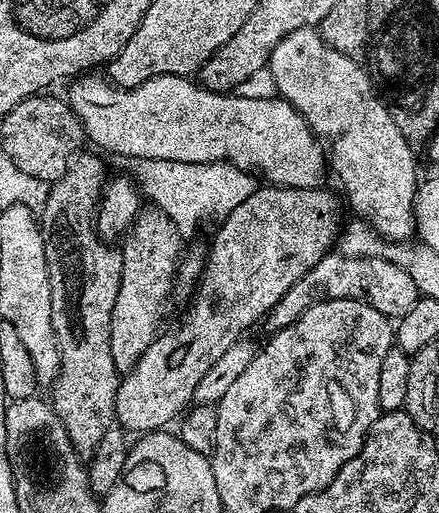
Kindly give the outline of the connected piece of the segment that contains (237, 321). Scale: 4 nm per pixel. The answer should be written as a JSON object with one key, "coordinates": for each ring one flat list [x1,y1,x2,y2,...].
{"coordinates":[[267,184,254,190,234,211,220,221,210,245,210,257,205,262,200,284,197,286,198,298,190,305,186,318,179,329,171,333,163,332,140,355,140,359,118,382,114,420,127,434,145,435,165,430,169,421,177,422,191,408,194,392,200,379,232,347,243,340,245,329,261,322,266,314,284,299,284,291,296,283,320,259,335,248,340,226,344,217,338,214,338,205,325,193,325,188,289,189,283,185]]}

